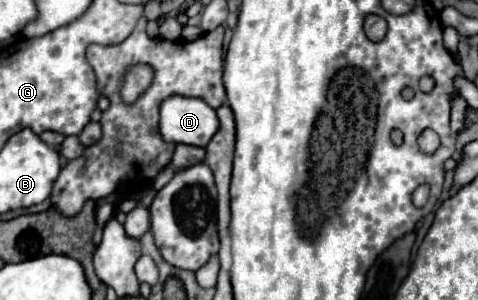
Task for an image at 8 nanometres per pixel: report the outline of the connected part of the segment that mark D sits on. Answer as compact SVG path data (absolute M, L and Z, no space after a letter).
M171 95L161 103L159 133L167 143L205 147L219 127L215 109L195 97Z

